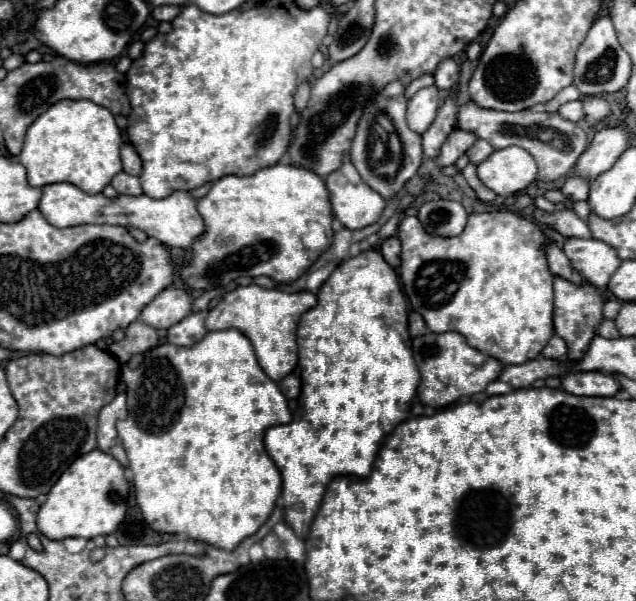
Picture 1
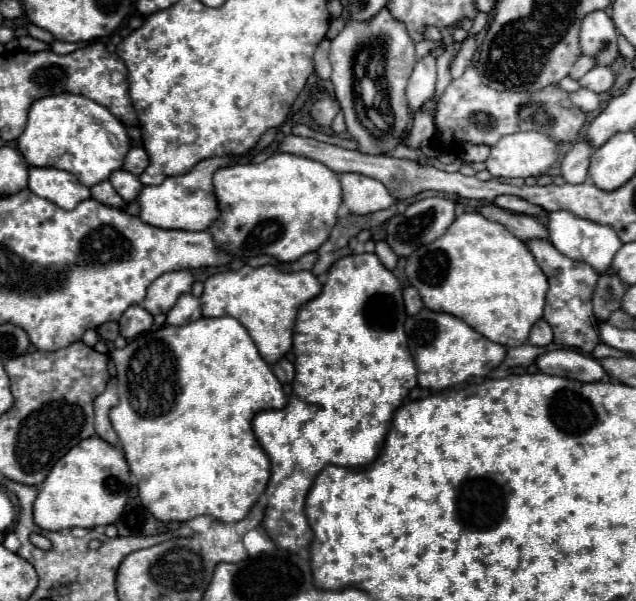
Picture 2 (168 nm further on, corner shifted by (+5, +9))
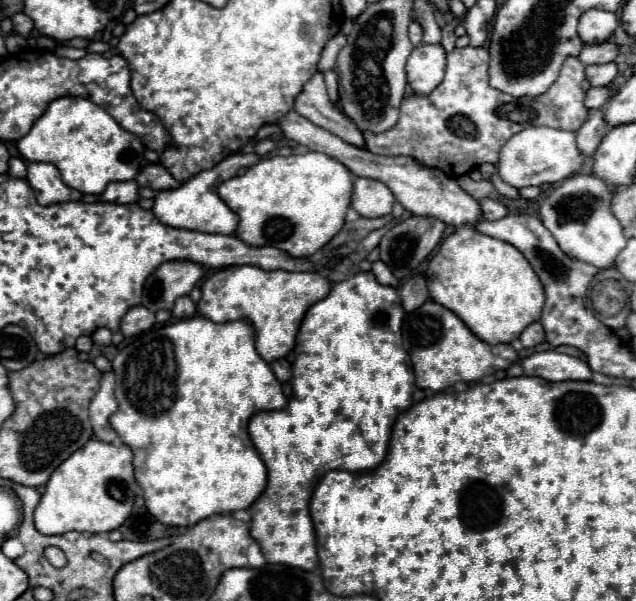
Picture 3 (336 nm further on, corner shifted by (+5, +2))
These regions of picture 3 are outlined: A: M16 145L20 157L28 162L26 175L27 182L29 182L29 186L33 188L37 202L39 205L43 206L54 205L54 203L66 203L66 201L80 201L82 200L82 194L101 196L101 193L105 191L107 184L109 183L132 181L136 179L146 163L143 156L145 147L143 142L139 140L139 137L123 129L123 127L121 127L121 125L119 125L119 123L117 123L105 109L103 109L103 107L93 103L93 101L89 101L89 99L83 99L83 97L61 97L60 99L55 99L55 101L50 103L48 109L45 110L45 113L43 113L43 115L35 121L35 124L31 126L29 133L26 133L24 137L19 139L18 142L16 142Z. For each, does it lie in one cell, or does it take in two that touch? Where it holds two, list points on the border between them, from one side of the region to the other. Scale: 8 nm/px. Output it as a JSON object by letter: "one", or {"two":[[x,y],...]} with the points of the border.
{"A":{"two":[[28,162],[50,162],[60,172],[62,180],[81,194]]}}

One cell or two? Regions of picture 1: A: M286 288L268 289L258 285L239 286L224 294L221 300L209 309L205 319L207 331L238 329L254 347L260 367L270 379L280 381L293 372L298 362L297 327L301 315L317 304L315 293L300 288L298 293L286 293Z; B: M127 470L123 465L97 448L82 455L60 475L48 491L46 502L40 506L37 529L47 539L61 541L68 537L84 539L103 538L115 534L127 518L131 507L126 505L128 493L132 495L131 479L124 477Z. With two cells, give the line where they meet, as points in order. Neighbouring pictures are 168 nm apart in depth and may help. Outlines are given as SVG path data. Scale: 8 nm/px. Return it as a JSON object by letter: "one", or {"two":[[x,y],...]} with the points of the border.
{"A":"one","B":"one"}

